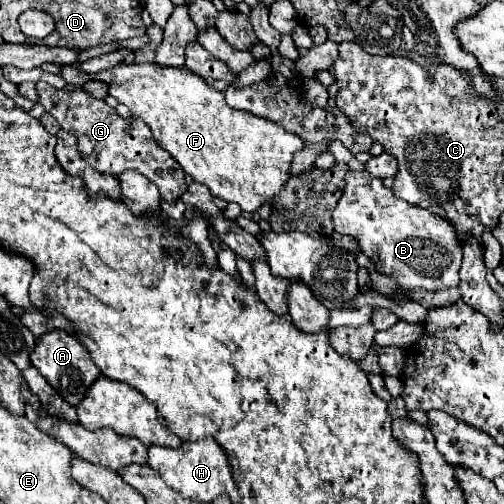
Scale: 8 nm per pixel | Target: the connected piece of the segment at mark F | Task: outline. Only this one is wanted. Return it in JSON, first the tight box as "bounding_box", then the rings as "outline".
{"bounding_box":[91,63,305,213],"outline":[[[119,63],[109,71],[93,73],[91,77],[101,79],[109,85],[109,93],[123,105],[129,107],[135,119],[141,119],[149,125],[155,141],[171,153],[171,157],[183,167],[193,181],[203,183],[211,189],[213,197],[219,197],[227,203],[237,203],[245,213],[255,213],[263,203],[271,203],[275,195],[291,179],[291,163],[295,151],[301,151],[305,143],[287,133],[283,127],[251,115],[249,111],[231,109],[225,103],[225,95],[211,89],[203,79],[193,75],[187,67],[163,67],[157,63]]]}

